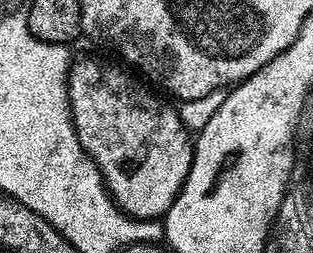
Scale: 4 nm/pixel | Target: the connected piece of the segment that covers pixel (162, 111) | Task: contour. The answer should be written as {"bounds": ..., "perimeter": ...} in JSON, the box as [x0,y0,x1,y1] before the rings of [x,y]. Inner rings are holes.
{"bounds":[70,59,194,220],"perimeter":[[[75,59],[70,65],[70,113],[80,144],[101,169],[106,188],[118,207],[138,220],[162,218],[186,181],[194,157],[192,136],[183,126],[173,103],[165,104],[161,95],[153,96],[149,92],[151,89],[141,79],[133,80],[129,76],[131,73],[126,72],[110,64],[101,64],[98,60]]]}

